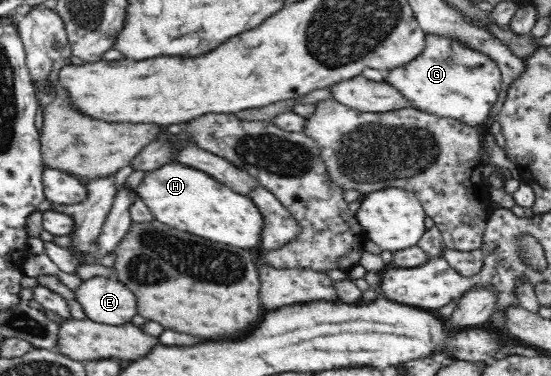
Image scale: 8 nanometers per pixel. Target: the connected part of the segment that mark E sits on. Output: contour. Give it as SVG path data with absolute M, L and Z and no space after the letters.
M94 276L73 290L86 319L108 325L122 325L136 315L136 298L114 278Z

